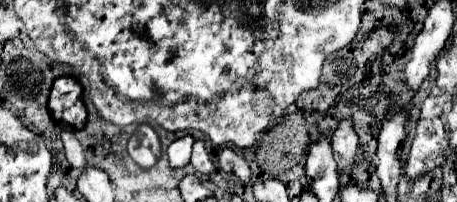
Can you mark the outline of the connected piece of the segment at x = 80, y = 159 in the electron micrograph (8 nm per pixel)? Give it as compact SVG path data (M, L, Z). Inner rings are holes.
M66 127L62 131L62 141L64 141L64 149L66 149L66 159L74 169L84 169L86 167L86 159L84 159L84 151L80 141L74 137L72 129Z

